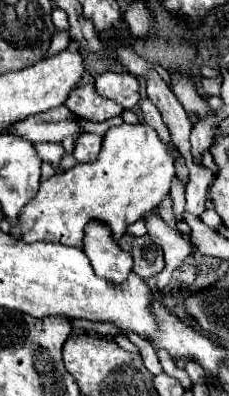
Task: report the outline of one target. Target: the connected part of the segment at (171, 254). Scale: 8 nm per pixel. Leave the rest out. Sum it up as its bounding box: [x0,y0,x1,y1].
[145,211,191,291]

